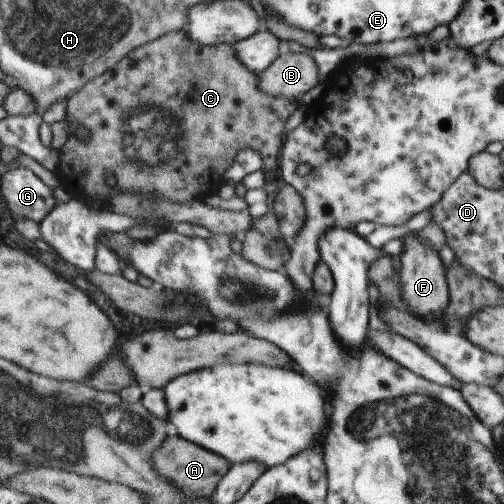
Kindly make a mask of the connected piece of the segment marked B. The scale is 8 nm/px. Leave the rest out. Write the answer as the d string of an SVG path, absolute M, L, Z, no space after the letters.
M307 52L281 55L258 75L258 87L274 97L294 100L319 85L319 66Z

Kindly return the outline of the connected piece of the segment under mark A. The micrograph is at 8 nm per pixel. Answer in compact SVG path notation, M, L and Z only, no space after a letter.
M174 432L166 438L161 448L154 452L154 465L161 475L167 477L185 492L187 499L211 497L219 488L223 477L235 466L228 458L203 448Z

